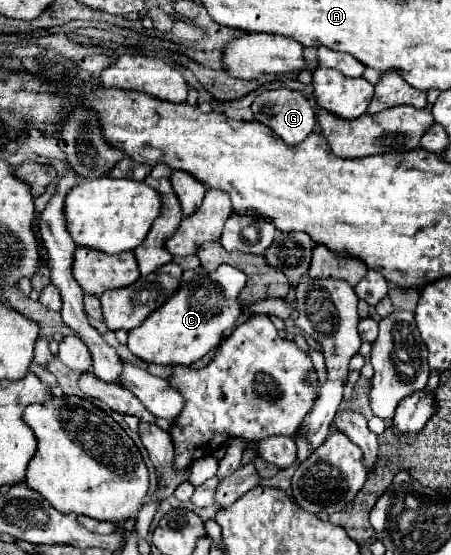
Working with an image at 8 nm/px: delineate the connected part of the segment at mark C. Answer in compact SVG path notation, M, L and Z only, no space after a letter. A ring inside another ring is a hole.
M222 264L212 274L194 274L192 280L186 280L192 272L184 274L184 282L176 296L172 296L162 308L152 312L142 326L128 332L128 348L134 356L148 364L166 364L166 366L190 366L208 354L214 346L220 344L222 332L232 328L238 314L238 294L246 284L244 272L234 266ZM196 290L206 292L212 300L196 300Z

